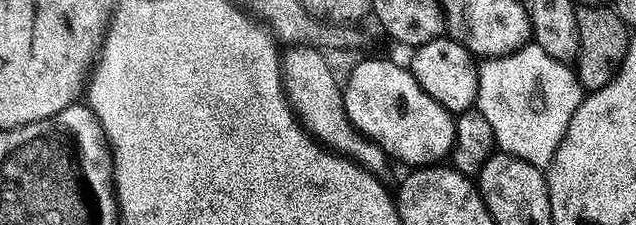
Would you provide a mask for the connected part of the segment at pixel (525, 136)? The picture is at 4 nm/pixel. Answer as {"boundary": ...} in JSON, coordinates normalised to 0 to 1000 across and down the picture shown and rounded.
{"boundary":[[[827,196],[814,209],[813,222],[805,222],[802,240],[788,240],[783,258],[766,258],[755,280],[750,320],[750,444],[747,458],[748,484],[755,489],[759,516],[766,516],[766,551],[772,551],[772,587],[780,662],[789,684],[802,684],[816,711],[829,711],[829,729],[836,738],[849,738],[860,747],[869,720],[873,676],[879,658],[879,640],[885,622],[885,604],[892,587],[892,569],[898,551],[898,516],[904,516],[904,498],[910,480],[917,404],[903,298],[899,289],[873,267],[866,249],[860,249],[860,231],[854,231],[854,213],[847,213],[843,196]]]}

